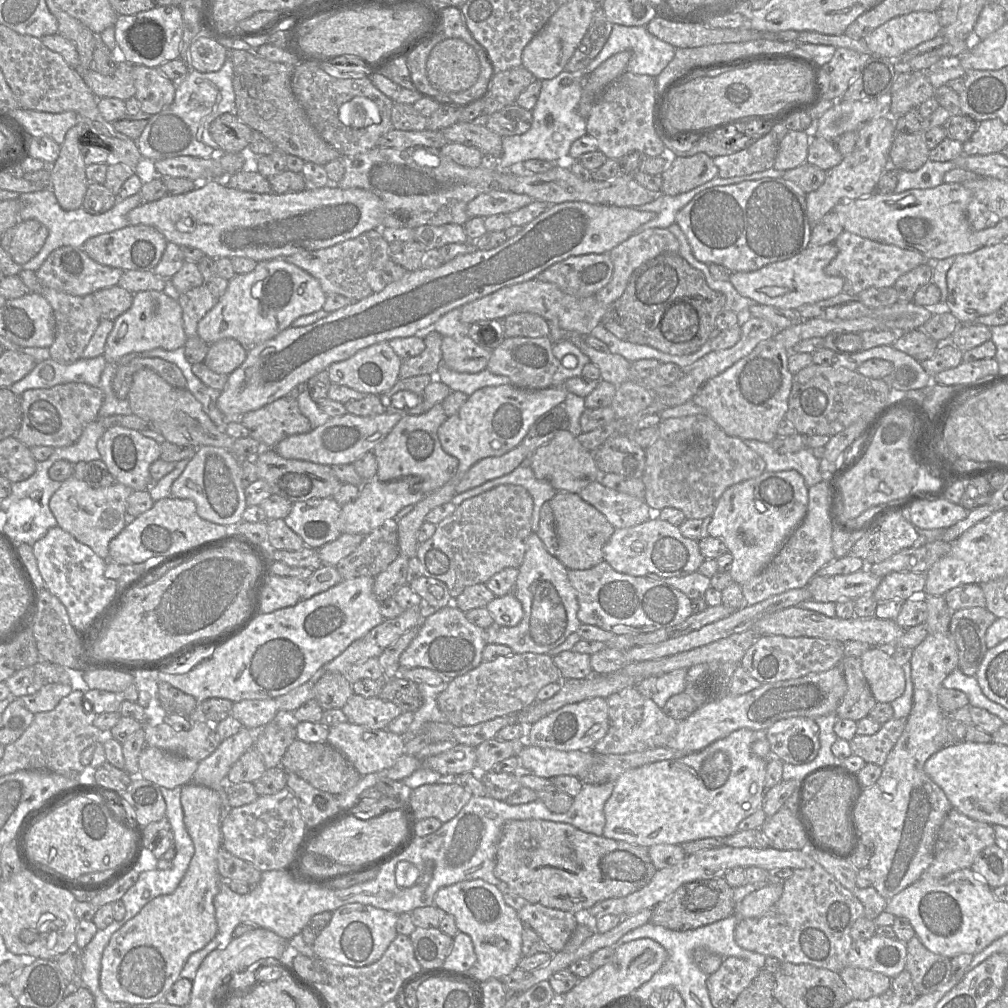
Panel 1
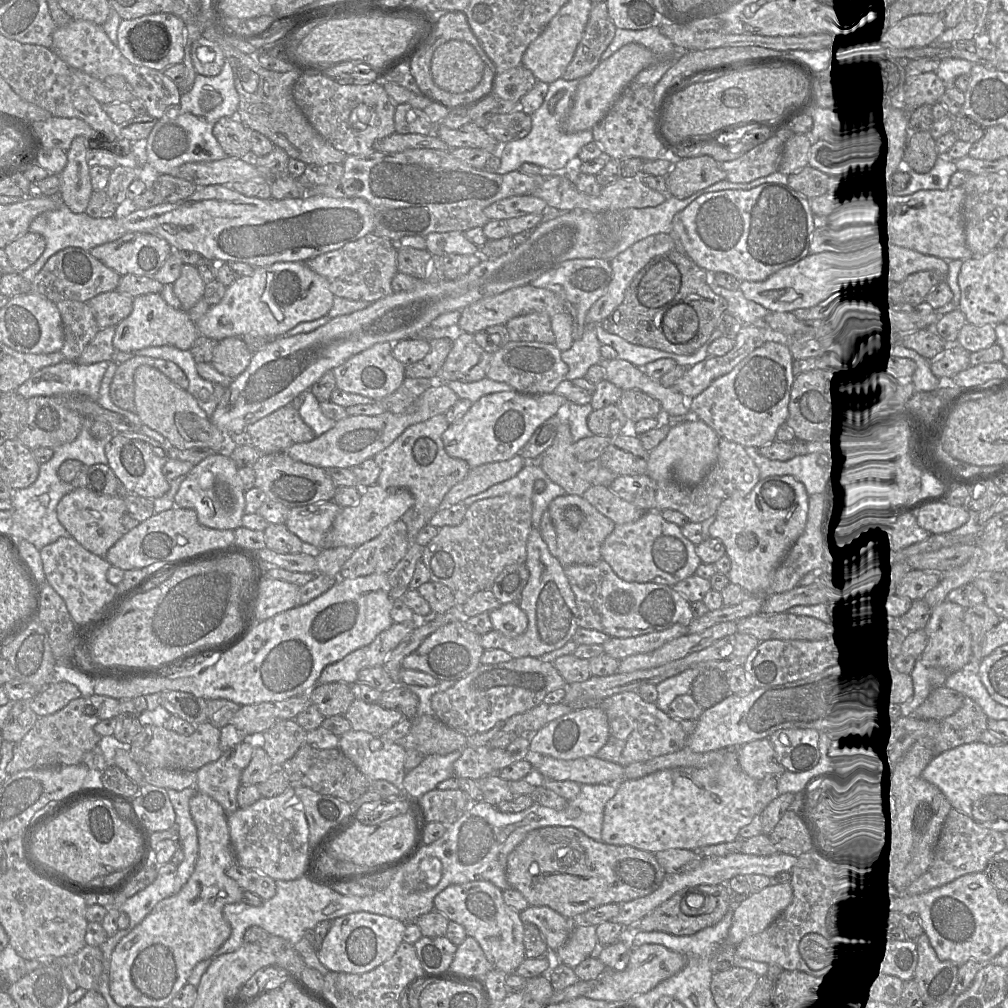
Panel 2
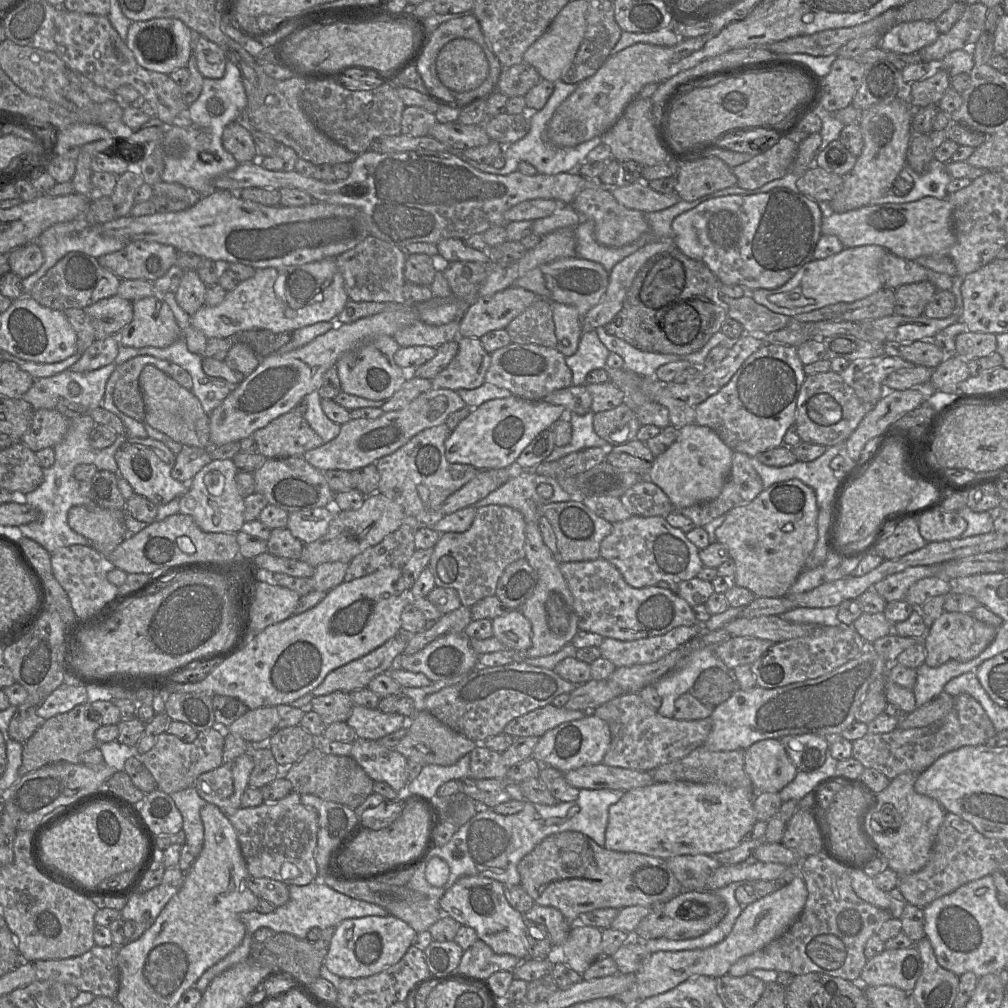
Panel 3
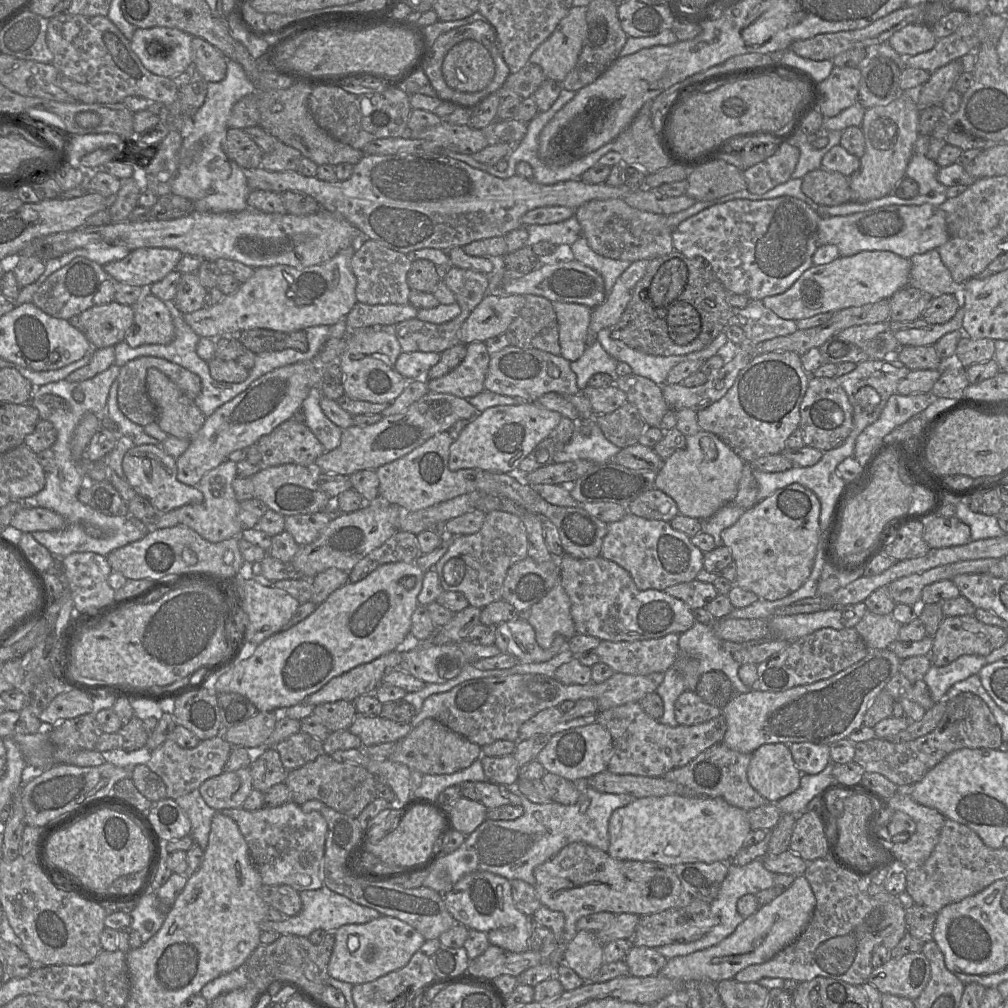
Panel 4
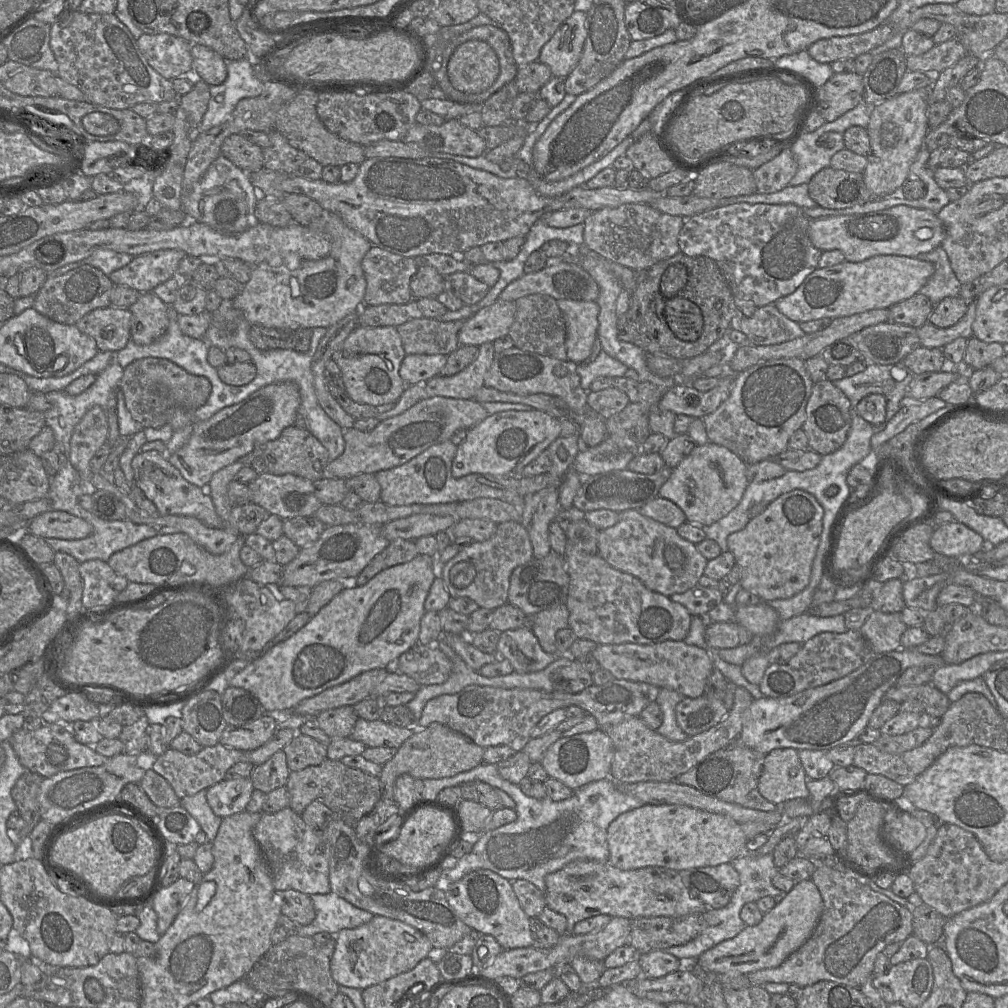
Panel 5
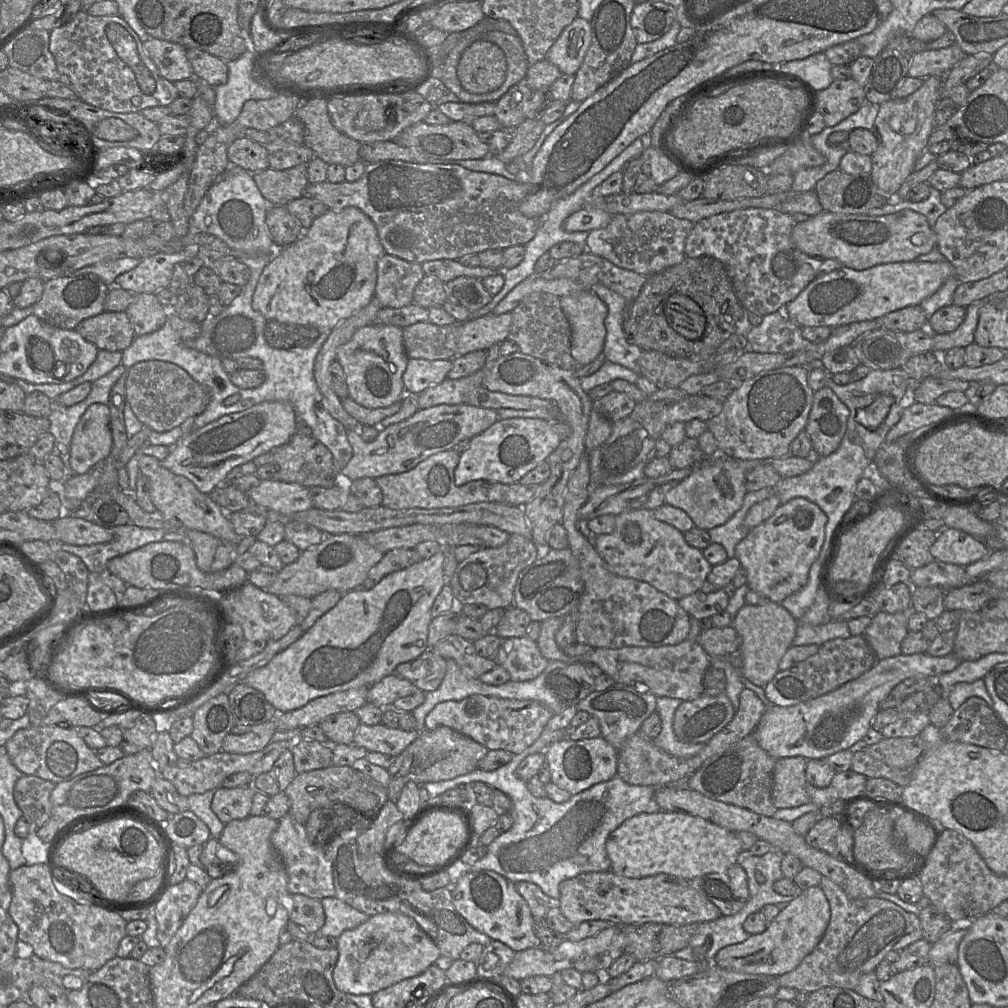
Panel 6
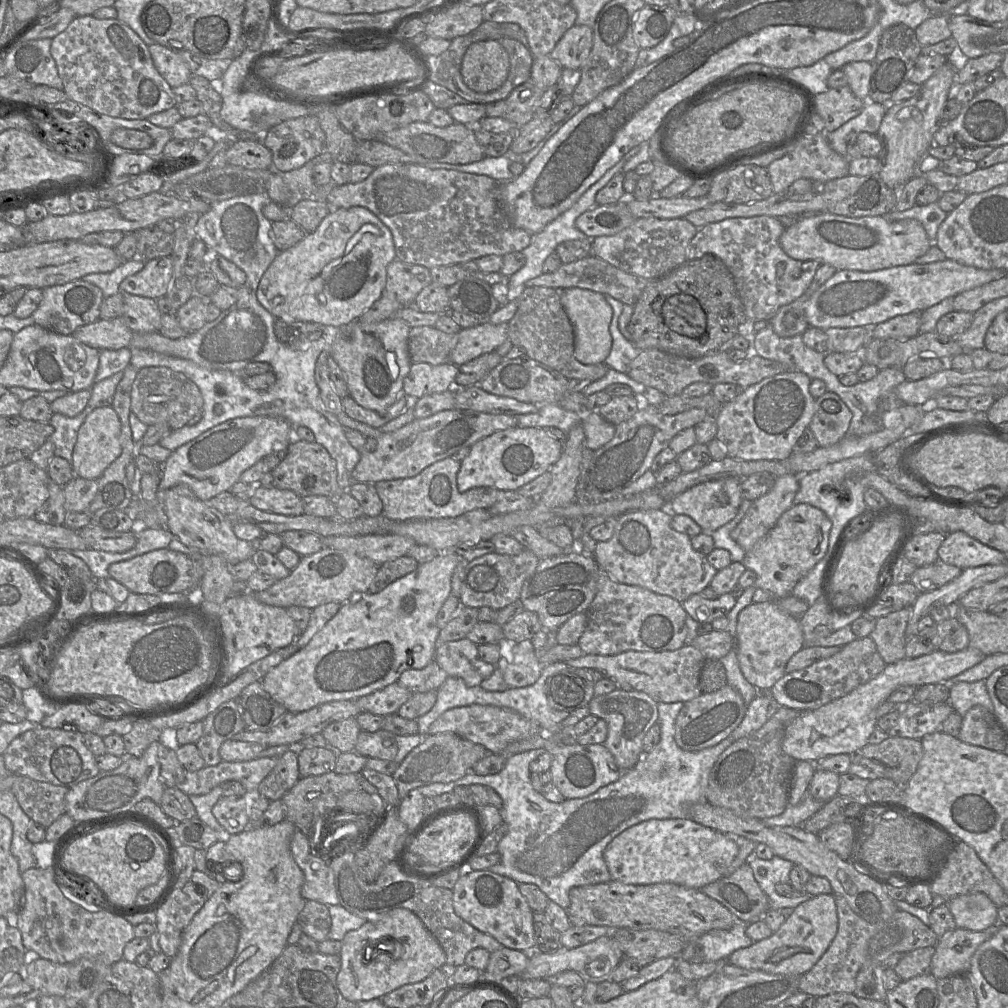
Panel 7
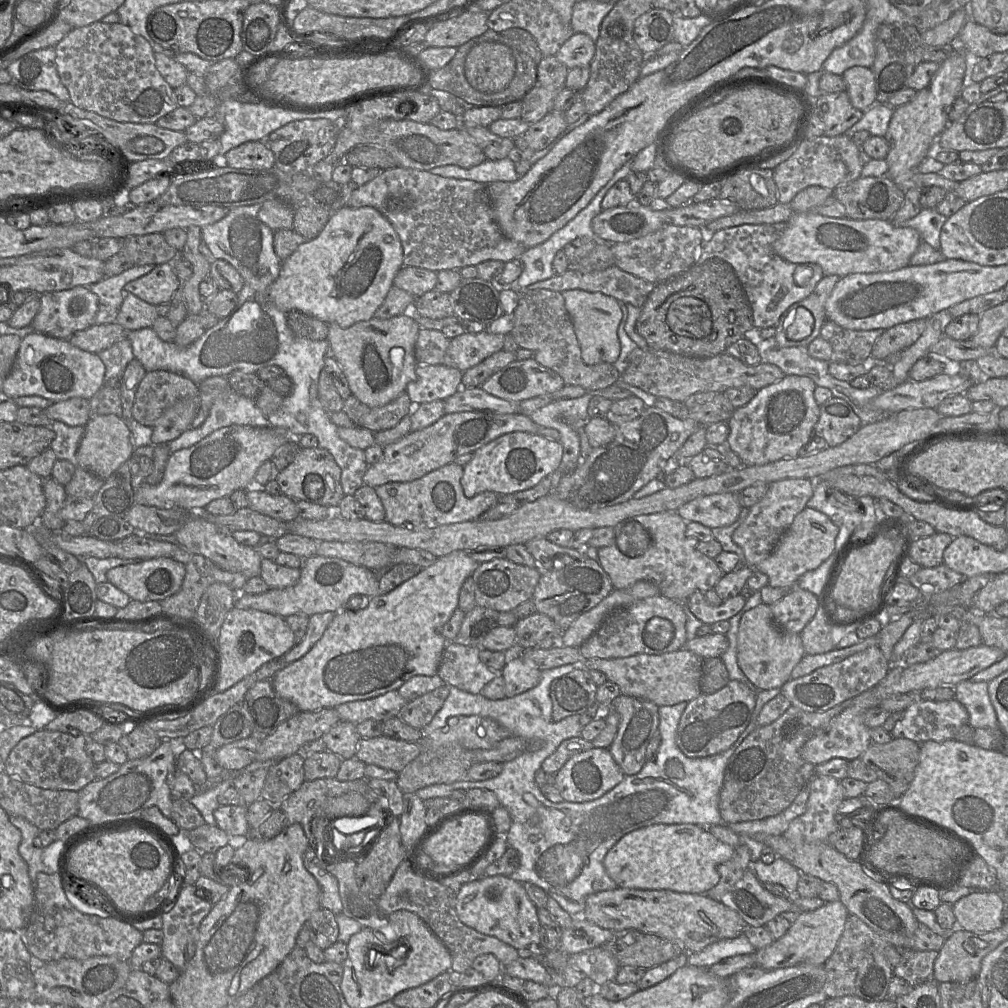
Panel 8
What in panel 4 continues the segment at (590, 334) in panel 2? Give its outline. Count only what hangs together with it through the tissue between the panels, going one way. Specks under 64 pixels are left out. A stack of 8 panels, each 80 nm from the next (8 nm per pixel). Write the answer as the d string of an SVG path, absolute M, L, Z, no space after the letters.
M596 340L592 345L586 346L583 355L578 360L570 362L570 367L576 374L577 386L582 391L588 386L591 376L596 373L616 376L617 362Z

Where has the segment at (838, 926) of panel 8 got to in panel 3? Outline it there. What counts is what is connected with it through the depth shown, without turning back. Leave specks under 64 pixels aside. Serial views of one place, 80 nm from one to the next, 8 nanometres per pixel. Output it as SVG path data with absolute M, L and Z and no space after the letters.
M796 874L789 884L743 907L732 931L722 942L700 950L651 953L635 973L636 982L634 986L615 996L615 999L626 1005L635 1004L640 1000L671 990L695 975L713 978L727 975L730 967L741 957L764 948L784 934L802 913L807 895L805 881L799 874Z

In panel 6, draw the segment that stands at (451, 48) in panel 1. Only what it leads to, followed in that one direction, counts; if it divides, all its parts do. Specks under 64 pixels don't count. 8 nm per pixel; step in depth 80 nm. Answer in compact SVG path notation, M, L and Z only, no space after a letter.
M477 40L464 50L457 66L462 87L473 94L496 90L506 78L503 50L487 40Z

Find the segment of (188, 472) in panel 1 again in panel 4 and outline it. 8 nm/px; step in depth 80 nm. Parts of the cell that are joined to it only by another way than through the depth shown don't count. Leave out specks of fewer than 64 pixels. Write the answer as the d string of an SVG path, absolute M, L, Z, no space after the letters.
M226 460L203 475L197 487L204 496L201 504L187 504L176 509L178 524L184 524L197 532L202 538L218 543L230 538L241 537L242 526L239 522L239 501L232 486L237 475L236 462Z

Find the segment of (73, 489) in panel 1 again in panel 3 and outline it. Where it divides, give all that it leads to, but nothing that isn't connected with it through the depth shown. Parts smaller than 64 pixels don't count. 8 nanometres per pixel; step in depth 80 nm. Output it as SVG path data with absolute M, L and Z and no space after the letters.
M93 502L93 506L71 507L67 521L72 530L87 538L91 542L91 547L107 557L128 536L124 516L125 510L109 510Z

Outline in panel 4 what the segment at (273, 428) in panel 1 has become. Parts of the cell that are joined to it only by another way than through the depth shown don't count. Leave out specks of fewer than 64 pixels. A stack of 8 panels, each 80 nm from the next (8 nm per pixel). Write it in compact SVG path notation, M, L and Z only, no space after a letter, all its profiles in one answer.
M291 418L279 424L257 442L263 467L299 464L315 469L316 459L325 449L307 425Z

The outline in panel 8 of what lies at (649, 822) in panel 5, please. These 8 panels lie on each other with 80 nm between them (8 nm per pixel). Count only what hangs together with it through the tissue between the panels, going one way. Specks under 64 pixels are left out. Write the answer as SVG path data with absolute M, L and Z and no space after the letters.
M655 824L647 827L643 827L634 831L631 831L624 835L614 846L610 848L604 858L604 867L607 874L613 879L618 887L641 889L641 890L671 890L680 893L694 893L694 894L706 894L712 888L714 888L719 880L720 875L718 872L718 866L722 863L729 861L735 852L735 848L721 842L715 838L708 828L701 827L694 824Z

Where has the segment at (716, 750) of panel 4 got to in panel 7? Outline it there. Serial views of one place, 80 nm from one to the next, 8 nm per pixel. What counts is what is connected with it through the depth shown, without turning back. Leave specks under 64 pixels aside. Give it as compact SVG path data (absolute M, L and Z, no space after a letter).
M781 706L760 729L731 744L719 756L709 773L705 800L746 818L763 820L781 814L788 805L796 763L783 751L782 740L786 727L800 713Z

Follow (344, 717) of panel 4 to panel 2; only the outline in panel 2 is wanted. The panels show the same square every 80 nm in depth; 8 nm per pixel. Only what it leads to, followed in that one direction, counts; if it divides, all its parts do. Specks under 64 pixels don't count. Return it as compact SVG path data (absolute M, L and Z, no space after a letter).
M344 682L316 684L310 690L310 701L324 717L344 715L355 699L350 686Z

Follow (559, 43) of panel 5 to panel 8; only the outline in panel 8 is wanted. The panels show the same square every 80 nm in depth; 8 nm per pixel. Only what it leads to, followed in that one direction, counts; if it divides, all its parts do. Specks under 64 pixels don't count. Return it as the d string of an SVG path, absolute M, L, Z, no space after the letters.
M573 33L566 40L555 58L568 69L589 66L595 55L595 42L584 33Z

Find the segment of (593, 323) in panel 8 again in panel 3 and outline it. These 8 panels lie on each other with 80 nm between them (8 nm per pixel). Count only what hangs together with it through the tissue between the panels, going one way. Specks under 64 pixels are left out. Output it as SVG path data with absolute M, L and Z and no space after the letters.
M552 303L553 321L557 338L556 349L565 357L577 352L583 334L581 317L575 306L563 303Z

